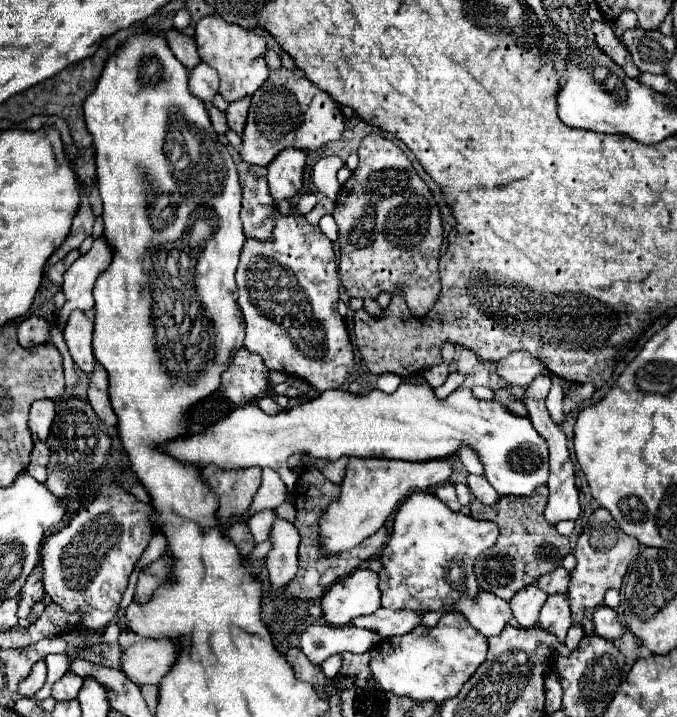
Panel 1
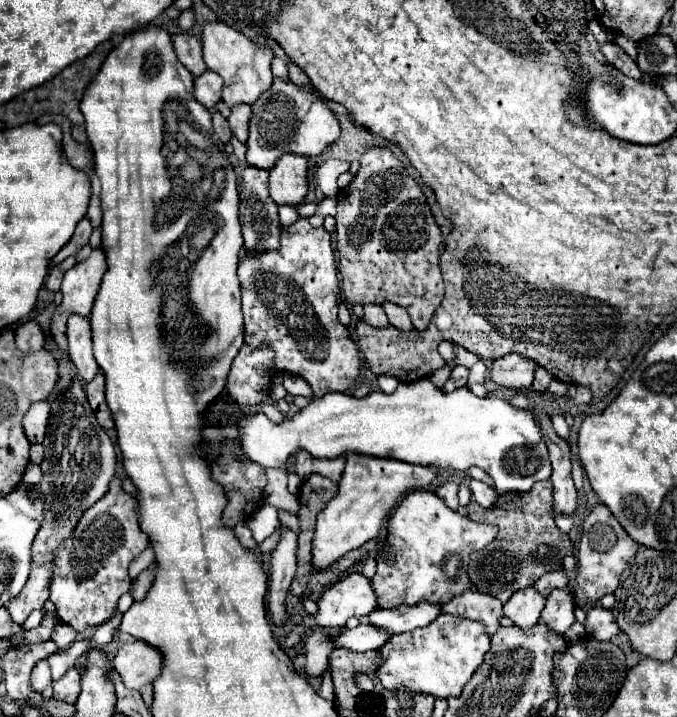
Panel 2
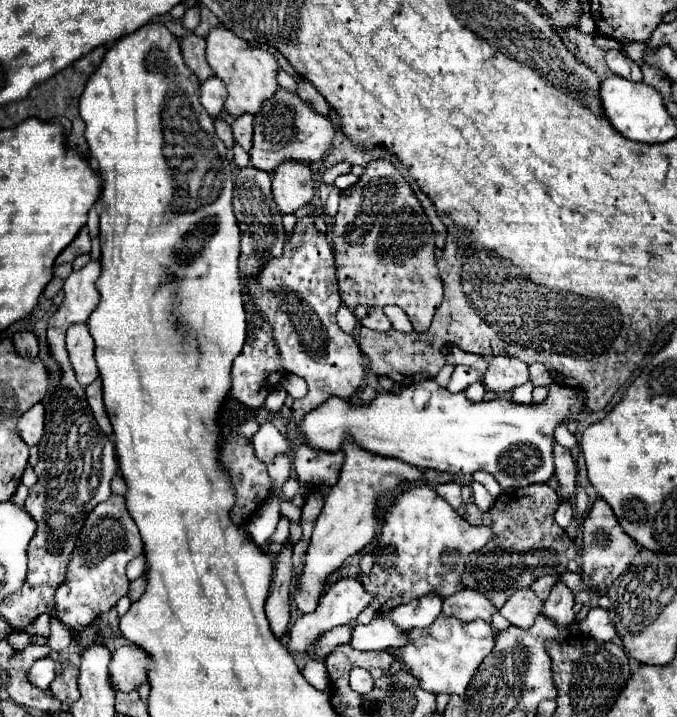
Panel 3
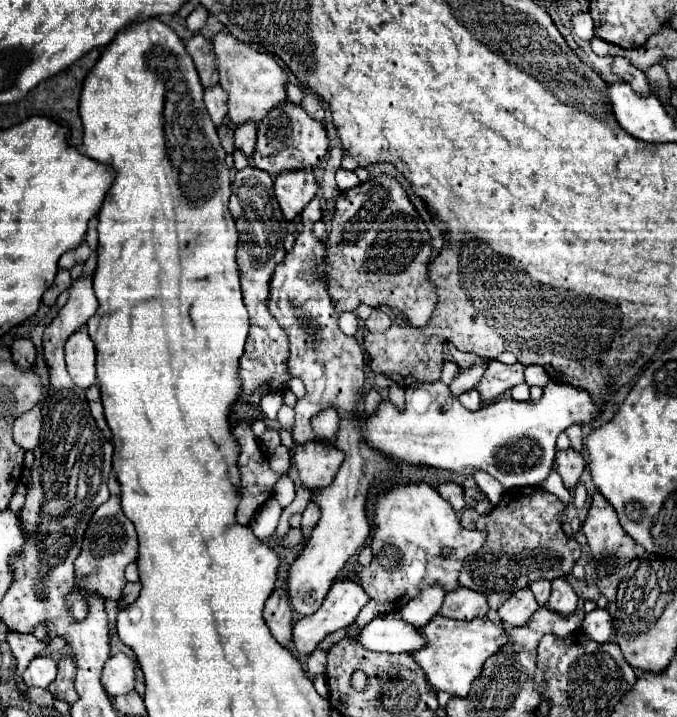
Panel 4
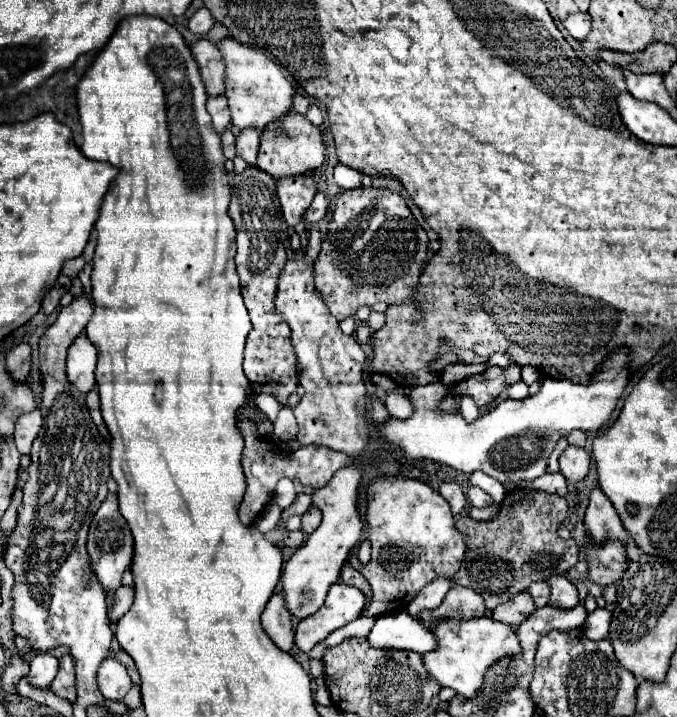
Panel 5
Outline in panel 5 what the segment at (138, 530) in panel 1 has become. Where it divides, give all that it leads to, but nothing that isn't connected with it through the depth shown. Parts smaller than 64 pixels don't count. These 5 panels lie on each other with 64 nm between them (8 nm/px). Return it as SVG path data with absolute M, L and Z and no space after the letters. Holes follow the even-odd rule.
M108 494L108 498L102 502L98 512L92 518L90 532L88 532L88 544L86 544L88 556L90 556L90 568L92 574L98 578L102 588L106 592L114 592L122 586L122 572L130 568L132 556L134 556L134 538L130 532L128 522L118 512L118 498L116 494Z

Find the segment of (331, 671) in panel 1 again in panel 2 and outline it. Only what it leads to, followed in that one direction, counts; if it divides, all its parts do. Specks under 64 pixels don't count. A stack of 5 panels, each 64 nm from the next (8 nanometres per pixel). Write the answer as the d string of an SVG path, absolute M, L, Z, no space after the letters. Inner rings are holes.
M329 667L327 668L327 670L323 675L323 680L322 680L321 688L319 690L319 695L322 696L322 698L329 701L333 701L335 698L331 670Z

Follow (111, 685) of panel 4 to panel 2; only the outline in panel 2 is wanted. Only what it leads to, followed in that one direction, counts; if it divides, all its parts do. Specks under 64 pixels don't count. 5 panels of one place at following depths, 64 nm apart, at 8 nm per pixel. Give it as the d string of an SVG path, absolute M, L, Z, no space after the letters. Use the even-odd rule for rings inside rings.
M142 640L128 642L120 646L114 658L114 670L122 676L126 688L142 688L152 684L156 676L160 676L164 660L158 648L144 644Z

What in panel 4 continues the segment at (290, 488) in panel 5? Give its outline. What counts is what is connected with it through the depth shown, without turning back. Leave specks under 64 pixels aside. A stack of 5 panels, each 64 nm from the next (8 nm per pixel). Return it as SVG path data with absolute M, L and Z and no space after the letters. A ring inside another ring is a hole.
M280 479L273 489L273 496L280 502L282 508L286 508L288 504L291 504L296 495L296 487L291 479Z

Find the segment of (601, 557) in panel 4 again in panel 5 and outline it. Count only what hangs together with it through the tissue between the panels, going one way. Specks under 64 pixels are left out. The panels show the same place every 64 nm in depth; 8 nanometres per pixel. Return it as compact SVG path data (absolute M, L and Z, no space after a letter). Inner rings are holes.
M594 488L590 494L584 526L596 546L604 546L606 540L622 540L624 546L628 546L628 532L624 530L612 502L600 488Z

